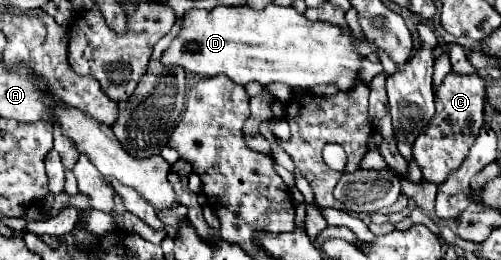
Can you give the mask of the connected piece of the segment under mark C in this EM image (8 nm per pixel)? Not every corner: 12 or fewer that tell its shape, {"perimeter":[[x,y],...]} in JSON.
{"perimeter":[[451,71],[413,143],[441,185],[483,127],[485,79]]}

